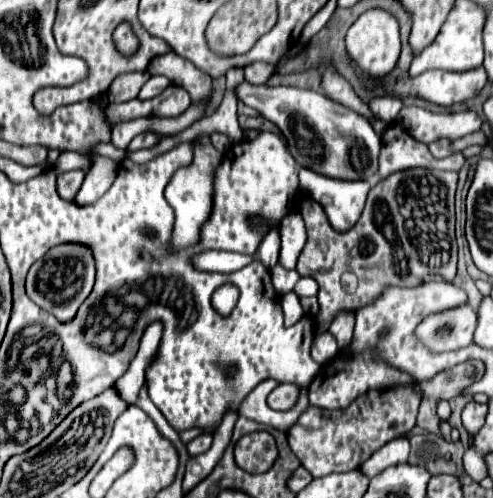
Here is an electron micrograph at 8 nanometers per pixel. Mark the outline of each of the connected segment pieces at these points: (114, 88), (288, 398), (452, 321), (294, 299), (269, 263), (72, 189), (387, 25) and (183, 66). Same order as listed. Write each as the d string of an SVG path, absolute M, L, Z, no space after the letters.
M124 73L116 77L110 85L110 103L124 103L128 99L138 97L138 91L148 79L148 73Z
M281 383L268 395L268 405L274 411L290 411L296 405L296 401L298 401L300 389L302 387L298 387L298 385Z
M464 303L446 313L430 313L416 327L416 337L432 349L432 353L456 351L472 343L476 329L476 311Z
M286 293L282 297L282 309L284 309L284 327L294 325L304 315L304 309L296 293Z
M280 227L272 229L260 243L258 257L266 267L274 267L280 259Z
M66 171L66 173L60 173L58 175L56 189L58 189L58 193L66 201L74 201L74 197L76 197L82 181L84 181L84 173L82 171Z
M370 9L364 15L358 17L358 21L348 29L346 33L346 51L348 55L368 73L372 75L386 75L390 73L400 57L400 33L398 33L398 21L382 9Z
M166 53L156 57L150 67L148 67L150 75L164 75L168 77L174 85L184 87L192 101L208 97L212 93L212 81L208 79L208 73L196 69L190 61L178 57L176 53Z

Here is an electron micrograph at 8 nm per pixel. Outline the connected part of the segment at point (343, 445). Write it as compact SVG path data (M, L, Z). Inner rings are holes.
M412 387L372 389L360 399L352 401L348 409L328 411L310 405L288 429L288 445L314 477L352 471L358 469L382 445L412 431L416 425L418 405L420 395Z

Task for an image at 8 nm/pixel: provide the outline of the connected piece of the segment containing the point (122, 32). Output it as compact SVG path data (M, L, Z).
M122 23L122 25L118 25L118 29L114 31L116 35L116 39L114 39L114 43L116 43L116 47L122 51L122 53L126 53L126 55L130 55L130 53L134 53L136 51L136 35L132 33L132 29L130 29L130 25L126 25L126 23Z

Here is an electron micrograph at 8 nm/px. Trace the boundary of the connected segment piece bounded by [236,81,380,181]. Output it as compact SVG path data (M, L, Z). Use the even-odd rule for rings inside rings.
M242 81L236 87L236 97L252 109L260 109L268 121L278 125L298 167L342 181L368 179L378 171L380 137L362 115L330 97L318 91L252 85L248 81Z

